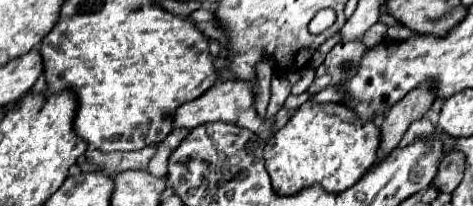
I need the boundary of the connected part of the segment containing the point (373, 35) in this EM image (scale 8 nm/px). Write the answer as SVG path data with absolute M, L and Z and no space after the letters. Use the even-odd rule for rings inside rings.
M377 22L370 29L368 29L361 38L361 42L368 48L372 48L375 45L381 43L386 37L388 27Z

